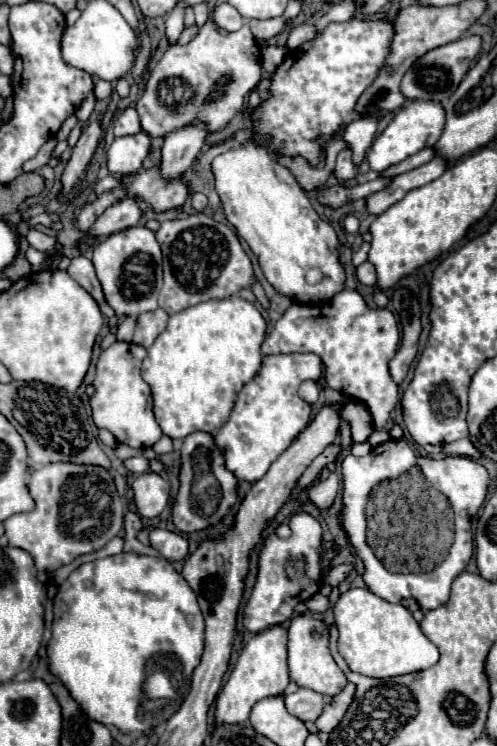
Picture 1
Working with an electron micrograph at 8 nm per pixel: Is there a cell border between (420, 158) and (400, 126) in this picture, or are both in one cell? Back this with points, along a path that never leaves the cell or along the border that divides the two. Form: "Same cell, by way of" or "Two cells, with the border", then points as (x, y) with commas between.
Two cells, with the border (382, 172), (388, 170), (391, 166), (395, 166), (396, 163), (404, 162), (408, 157), (416, 155), (417, 152), (423, 151), (425, 148), (434, 147)

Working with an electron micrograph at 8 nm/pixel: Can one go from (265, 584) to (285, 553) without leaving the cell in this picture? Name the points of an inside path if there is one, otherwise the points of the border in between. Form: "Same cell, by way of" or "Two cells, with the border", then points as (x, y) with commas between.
Same cell, by way of (271, 588), (280, 579)

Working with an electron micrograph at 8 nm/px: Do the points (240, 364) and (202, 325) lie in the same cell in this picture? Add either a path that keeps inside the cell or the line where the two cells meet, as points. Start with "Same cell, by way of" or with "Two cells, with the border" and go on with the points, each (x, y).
Same cell, by way of (232, 369)

